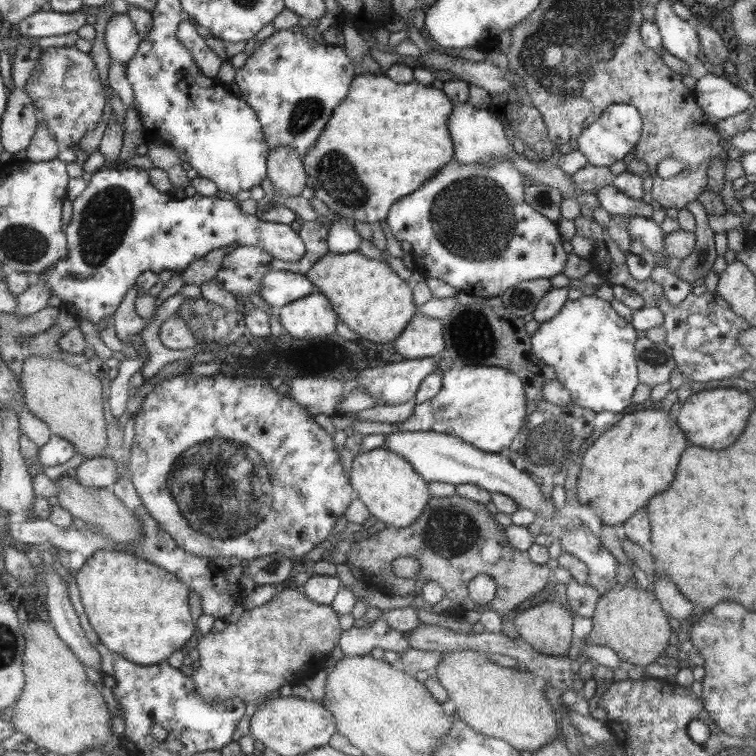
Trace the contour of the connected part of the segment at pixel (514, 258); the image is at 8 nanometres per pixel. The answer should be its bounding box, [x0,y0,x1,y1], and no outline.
[385,158,565,298]

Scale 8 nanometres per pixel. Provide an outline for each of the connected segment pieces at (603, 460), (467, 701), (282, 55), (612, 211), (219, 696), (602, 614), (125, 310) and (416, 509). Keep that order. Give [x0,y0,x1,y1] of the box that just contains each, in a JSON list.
[[577,409,687,526],[432,649,557,755],[233,29,353,158],[594,185,653,218],[190,584,408,708],[585,583,671,666],[112,287,147,342],[349,447,431,528]]

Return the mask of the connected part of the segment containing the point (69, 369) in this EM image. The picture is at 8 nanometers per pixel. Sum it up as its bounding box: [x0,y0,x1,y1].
[19,356,107,460]

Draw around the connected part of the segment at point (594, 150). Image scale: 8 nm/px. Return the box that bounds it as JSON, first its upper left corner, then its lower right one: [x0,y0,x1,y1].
[575,104,642,166]

